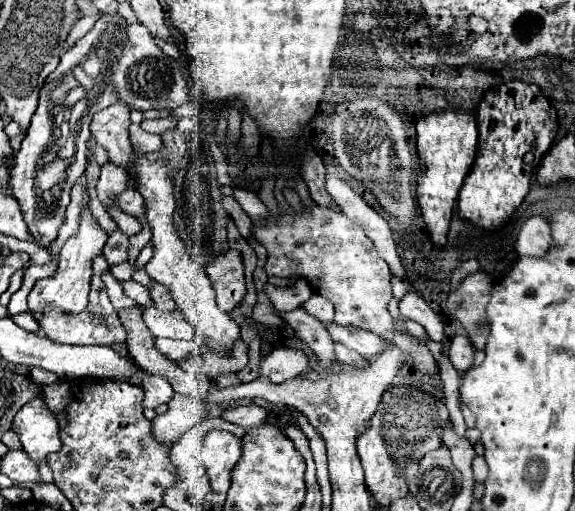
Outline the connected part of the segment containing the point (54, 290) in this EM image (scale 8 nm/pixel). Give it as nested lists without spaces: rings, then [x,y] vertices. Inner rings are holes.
[[[87,205],[81,213],[79,231],[71,239],[67,239],[67,243],[63,245],[63,249],[59,253],[59,263],[57,263],[55,275],[39,279],[35,283],[35,287],[31,289],[31,293],[29,293],[29,311],[33,311],[33,315],[39,317],[45,307],[53,305],[53,307],[63,309],[65,313],[81,313],[89,305],[89,281],[91,281],[91,275],[93,275],[91,259],[101,253],[105,241],[107,241],[107,233],[97,225],[97,221],[93,219],[93,215],[89,211],[89,205]],[[85,225],[87,225],[87,231],[93,239],[85,239]]]

